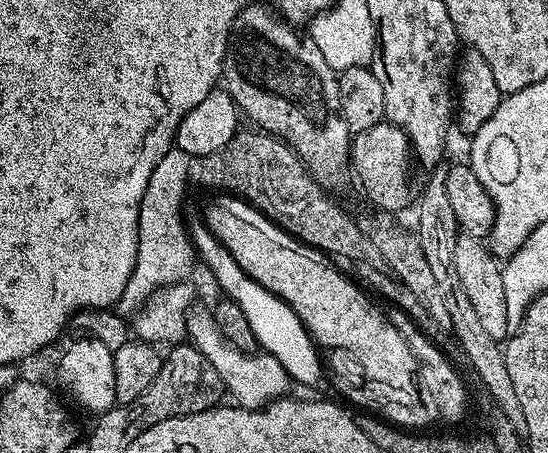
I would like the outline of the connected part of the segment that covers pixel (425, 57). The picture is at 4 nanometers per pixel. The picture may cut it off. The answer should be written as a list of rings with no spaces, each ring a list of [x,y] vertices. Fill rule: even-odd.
[[[448,16],[439,20],[435,36],[384,36],[379,41],[379,72],[385,86],[384,115],[405,129],[416,163],[428,166],[436,165],[442,159],[441,143],[445,140],[445,127],[449,124],[449,115],[455,112],[455,98],[447,98],[447,86],[451,83],[449,67],[453,64],[453,40],[453,23]]]

